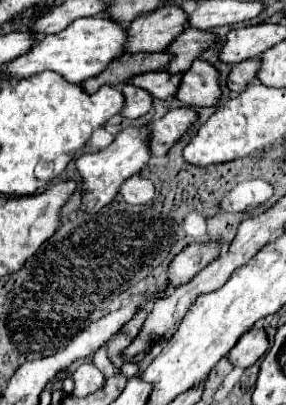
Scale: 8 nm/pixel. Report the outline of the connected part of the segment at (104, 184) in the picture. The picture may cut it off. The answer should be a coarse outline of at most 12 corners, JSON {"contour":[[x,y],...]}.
{"contour":[[148,129],[76,159],[80,211],[98,213],[150,159]]}

